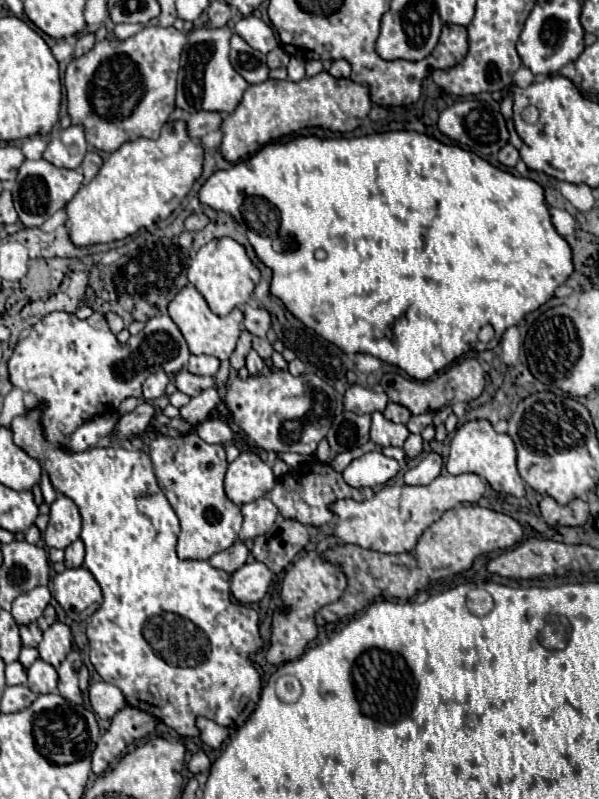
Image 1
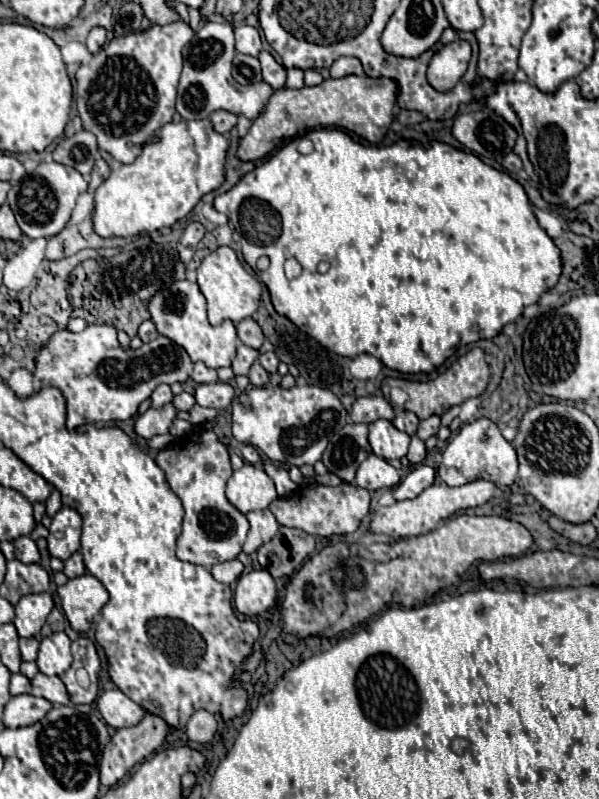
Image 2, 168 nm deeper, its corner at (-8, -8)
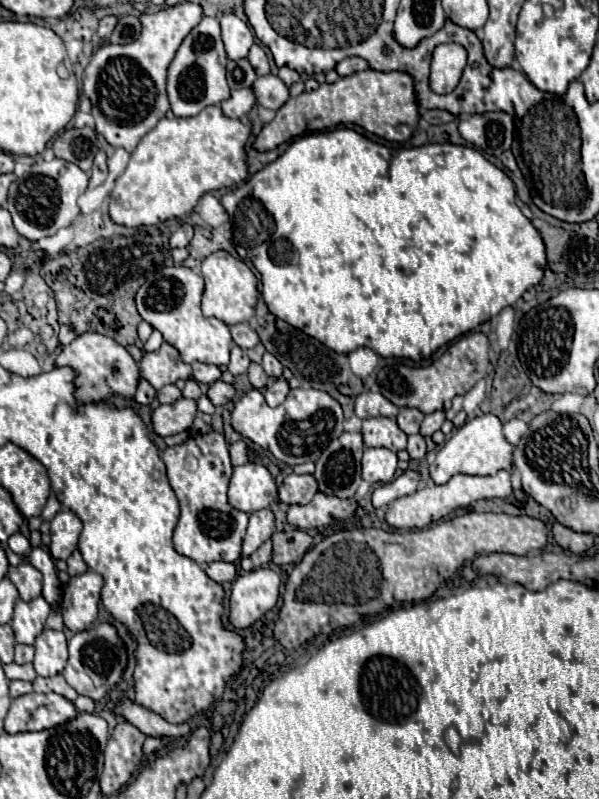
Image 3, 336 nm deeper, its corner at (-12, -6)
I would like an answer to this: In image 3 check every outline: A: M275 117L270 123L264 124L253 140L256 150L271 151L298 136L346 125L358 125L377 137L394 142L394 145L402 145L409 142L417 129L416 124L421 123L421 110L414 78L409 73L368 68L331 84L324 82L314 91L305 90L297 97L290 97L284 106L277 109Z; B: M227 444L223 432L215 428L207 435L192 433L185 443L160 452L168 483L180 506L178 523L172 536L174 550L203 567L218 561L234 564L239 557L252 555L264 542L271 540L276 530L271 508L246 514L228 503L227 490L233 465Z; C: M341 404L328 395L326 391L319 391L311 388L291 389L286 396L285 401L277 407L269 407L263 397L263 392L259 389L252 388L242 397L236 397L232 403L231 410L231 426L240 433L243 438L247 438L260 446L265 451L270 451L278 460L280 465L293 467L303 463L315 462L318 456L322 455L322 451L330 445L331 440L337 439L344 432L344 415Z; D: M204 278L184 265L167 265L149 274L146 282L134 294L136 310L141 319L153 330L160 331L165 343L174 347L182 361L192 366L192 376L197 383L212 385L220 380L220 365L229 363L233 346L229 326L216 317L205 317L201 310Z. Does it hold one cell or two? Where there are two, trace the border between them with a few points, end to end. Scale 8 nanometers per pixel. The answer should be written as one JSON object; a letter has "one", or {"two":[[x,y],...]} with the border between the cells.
{"A":"one","B":{"two":[[249,514],[241,543],[241,555]]},"C":"one","D":{"two":[[190,363],[197,360],[214,364],[218,368]]}}

